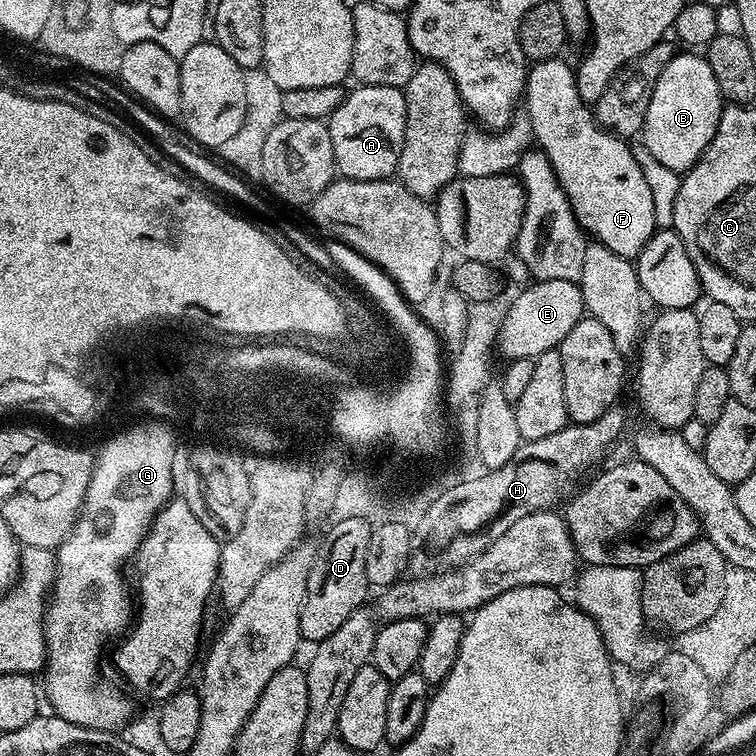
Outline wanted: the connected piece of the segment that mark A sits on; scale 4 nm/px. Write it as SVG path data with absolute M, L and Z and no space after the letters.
M360 84L326 120L336 171L345 180L387 180L397 171L406 133L406 98L403 88Z

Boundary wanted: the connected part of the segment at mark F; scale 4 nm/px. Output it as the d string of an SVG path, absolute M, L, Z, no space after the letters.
M564 58L535 61L529 67L524 83L522 104L523 107L528 107L526 115L533 128L533 141L538 145L539 151L546 154L548 167L562 186L581 229L595 243L614 250L614 254L625 258L639 256L652 233L657 231L653 195L650 194L645 175L642 174L640 161L634 159L629 141L612 135L611 131L596 123L593 109L580 99L573 65L568 65Z

